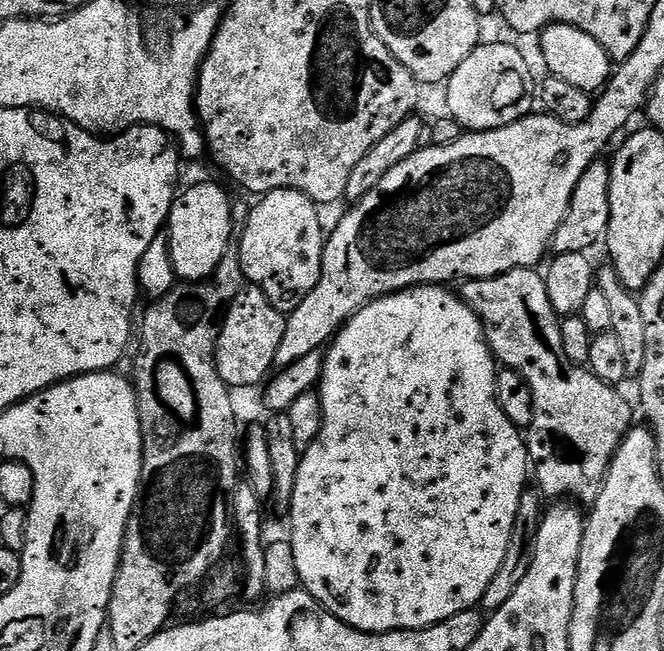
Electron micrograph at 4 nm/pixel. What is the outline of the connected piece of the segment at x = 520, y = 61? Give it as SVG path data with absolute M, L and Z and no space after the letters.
M481 43L472 51L470 58L454 70L454 74L448 77L448 112L447 115L460 125L461 129L469 132L492 132L495 128L501 128L507 124L513 124L515 120L529 115L533 111L534 84L532 88L532 68L528 60L512 44L487 44Z

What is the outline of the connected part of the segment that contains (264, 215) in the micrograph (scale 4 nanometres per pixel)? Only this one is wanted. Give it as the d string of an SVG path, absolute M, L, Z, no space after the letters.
M283 188L265 192L252 208L240 241L240 261L245 281L262 290L279 312L290 313L318 286L322 274L322 258L326 243L326 228L320 225L321 209L306 194Z

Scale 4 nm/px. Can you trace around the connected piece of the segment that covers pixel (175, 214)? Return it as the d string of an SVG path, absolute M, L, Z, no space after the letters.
M192 184L181 191L172 204L166 225L170 258L177 277L184 282L209 279L222 262L228 243L233 240L232 204L216 184Z

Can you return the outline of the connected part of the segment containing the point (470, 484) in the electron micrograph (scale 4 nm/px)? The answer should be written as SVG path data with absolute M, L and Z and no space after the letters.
M421 284L419 288L407 288L401 292L395 292L389 296L383 296L358 310L345 322L340 331L332 337L324 352L324 369L320 375L318 385L318 395L322 402L324 411L324 421L322 430L318 438L308 448L303 449L300 465L298 466L298 478L294 482L294 494L292 495L292 506L290 517L292 516L292 536L290 543L294 550L294 566L298 566L298 578L303 591L311 594L322 608L334 618L338 618L344 624L349 624L352 628L357 628L363 632L393 632L394 630L418 630L419 628L429 628L438 622L446 622L446 618L454 618L454 614L471 612L479 605L480 600L486 594L486 586L494 582L494 574L498 574L498 569L502 566L502 558L506 558L506 550L510 546L510 534L514 530L514 518L518 514L518 502L522 494L530 484L530 461L528 459L528 445L521 429L510 422L496 401L496 374L498 371L498 361L493 356L488 340L484 337L484 327L471 307L464 303L459 295L456 296L444 286L435 284Z

